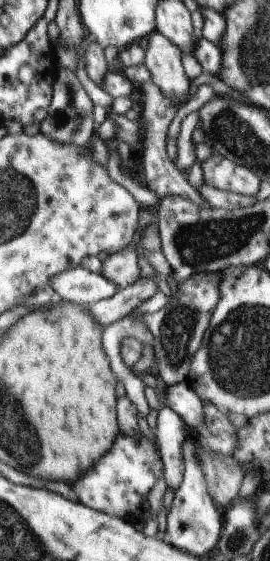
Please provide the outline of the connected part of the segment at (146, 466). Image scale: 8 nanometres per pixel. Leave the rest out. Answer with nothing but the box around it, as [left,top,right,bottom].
[73,433,164,523]

